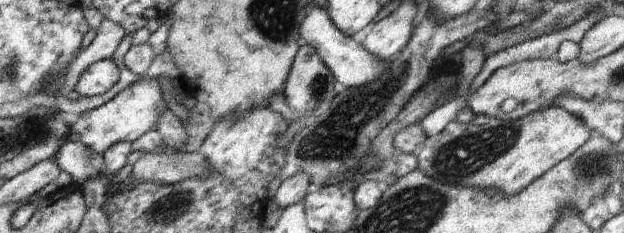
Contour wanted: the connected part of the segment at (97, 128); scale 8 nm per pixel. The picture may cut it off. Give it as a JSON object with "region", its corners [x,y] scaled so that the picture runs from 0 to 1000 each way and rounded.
{"region":[[[231,330],[232,339],[205,365],[170,446],[117,502],[114,558],[130,584],[128,605],[143,627],[147,652],[167,661],[168,644],[188,609],[213,614],[237,562],[252,558],[256,502],[268,476],[268,429],[256,339]]]}

